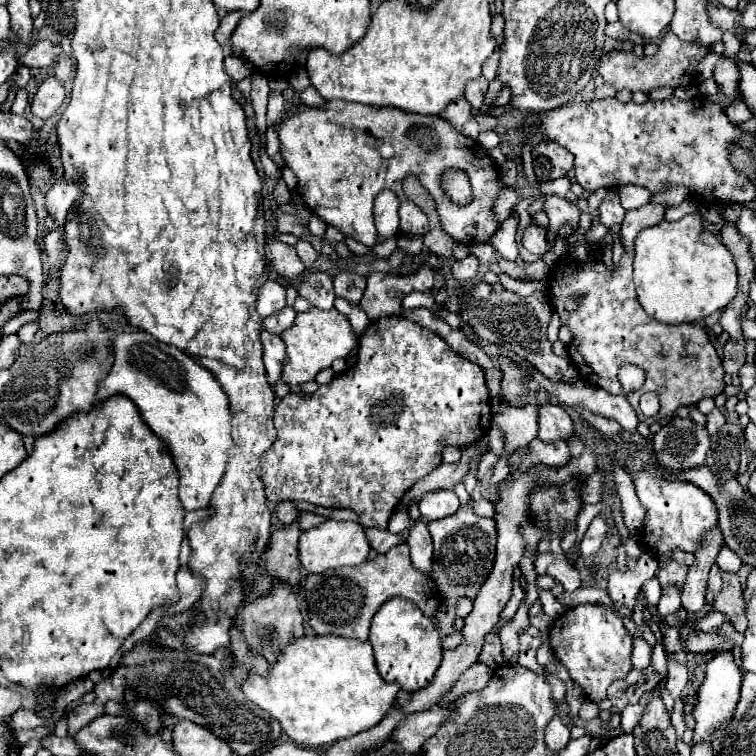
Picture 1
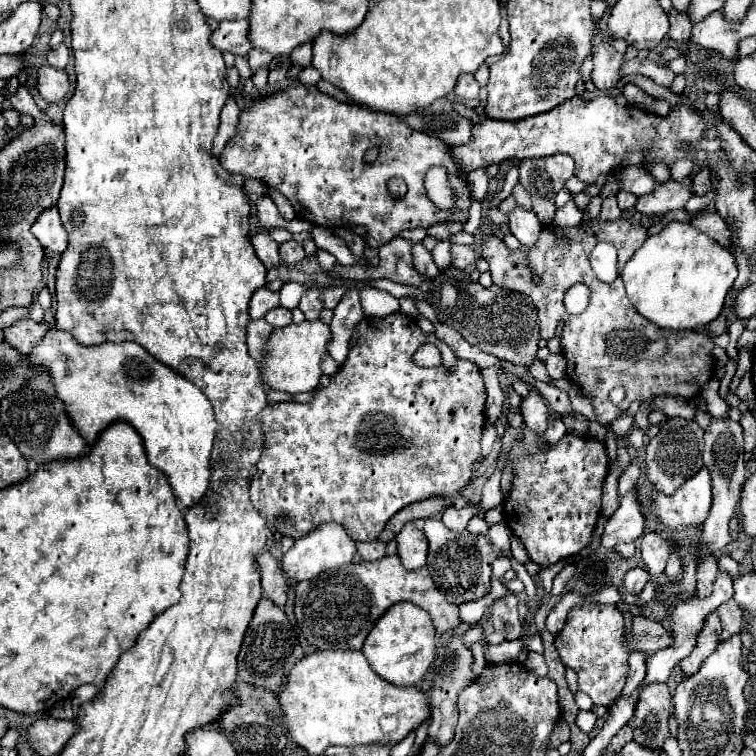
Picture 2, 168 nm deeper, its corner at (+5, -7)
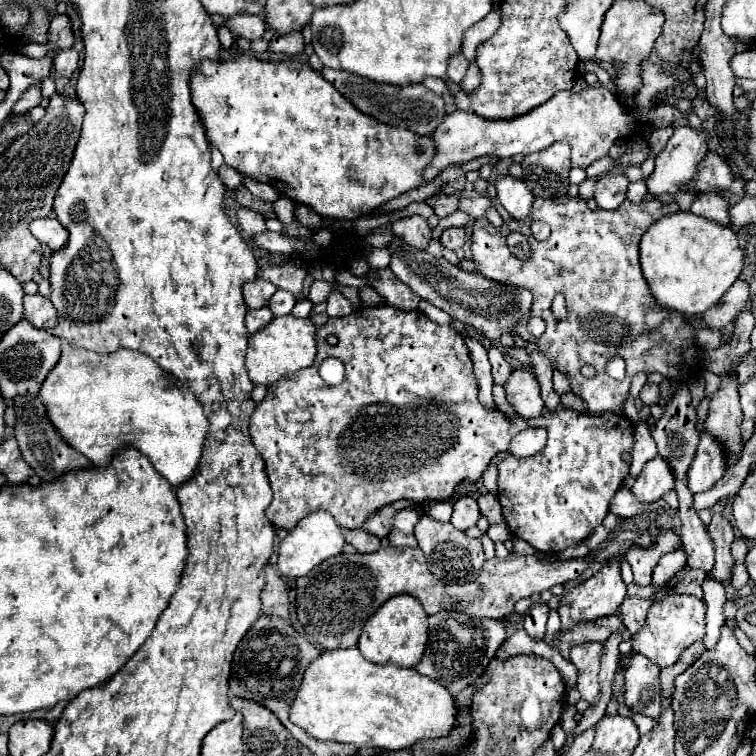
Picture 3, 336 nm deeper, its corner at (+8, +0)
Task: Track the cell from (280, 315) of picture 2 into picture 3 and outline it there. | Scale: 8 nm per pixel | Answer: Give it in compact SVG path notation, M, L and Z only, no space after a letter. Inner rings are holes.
M276 290L276 294L268 302L268 308L272 310L274 316L288 316L292 312L294 304L296 304L296 300L294 300L294 296L290 292Z

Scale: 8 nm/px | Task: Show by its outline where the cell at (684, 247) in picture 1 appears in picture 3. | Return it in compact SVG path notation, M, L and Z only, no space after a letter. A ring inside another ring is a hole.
M692 212L660 218L640 240L640 266L652 298L670 310L698 316L716 306L744 268L738 234Z

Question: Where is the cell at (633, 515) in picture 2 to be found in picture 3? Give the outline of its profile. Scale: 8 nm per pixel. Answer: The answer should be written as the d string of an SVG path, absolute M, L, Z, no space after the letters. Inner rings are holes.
M656 456L656 458L652 458L650 462L644 464L644 468L638 474L630 492L638 498L638 502L652 504L652 502L660 500L672 488L674 488L672 470L664 462L664 458Z

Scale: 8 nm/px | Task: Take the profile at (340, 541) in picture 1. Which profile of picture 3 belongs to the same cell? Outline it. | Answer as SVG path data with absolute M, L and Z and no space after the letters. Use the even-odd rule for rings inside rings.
M316 510L316 512L308 514L304 520L300 520L298 526L294 530L290 530L288 536L282 540L282 544L278 548L278 570L286 578L300 578L300 576L308 574L314 566L324 562L326 558L340 554L344 544L346 544L344 530L336 524L332 514L328 514L324 510Z

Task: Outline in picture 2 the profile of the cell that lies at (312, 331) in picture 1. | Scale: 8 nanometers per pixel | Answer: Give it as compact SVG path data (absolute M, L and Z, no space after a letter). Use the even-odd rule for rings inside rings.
M305 321L301 325L291 323L289 327L273 329L271 337L263 347L263 367L261 379L269 389L287 393L307 393L315 391L321 371L321 357L327 355L327 343L331 339L331 329L323 321Z

